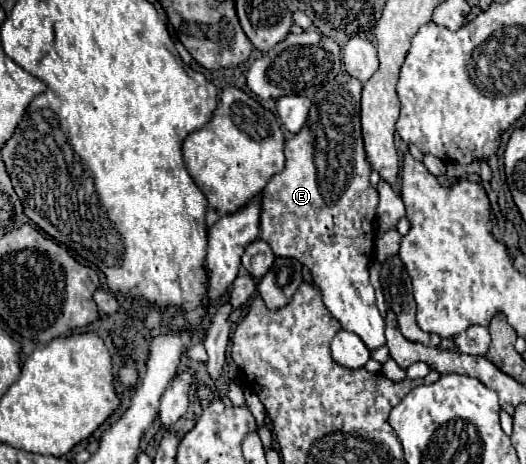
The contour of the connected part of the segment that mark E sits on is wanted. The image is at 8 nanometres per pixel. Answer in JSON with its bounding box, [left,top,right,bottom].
[261,74,385,352]

